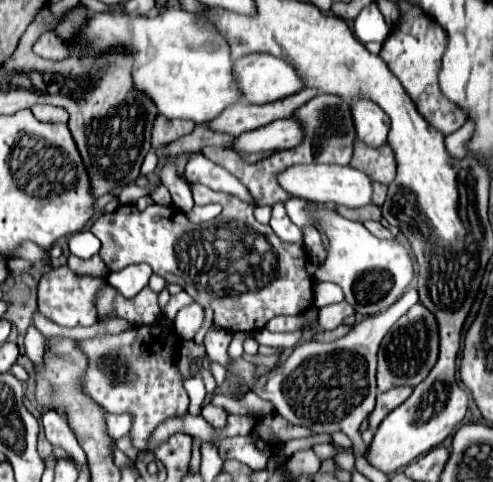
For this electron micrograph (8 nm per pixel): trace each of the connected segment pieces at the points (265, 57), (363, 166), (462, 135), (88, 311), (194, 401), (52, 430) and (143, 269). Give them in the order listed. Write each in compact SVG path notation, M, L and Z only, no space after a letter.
M248 54L236 60L236 74L238 74L238 86L242 86L244 102L248 104L270 104L294 96L306 88L304 78L296 72L296 68L272 54Z
M356 138L354 156L350 160L350 166L358 168L358 170L366 170L366 174L370 174L370 178L374 178L376 182L380 182L384 186L388 186L396 176L396 158L388 144L372 148Z
M468 120L460 130L446 136L446 148L454 158L464 158L468 154L468 142L474 134L474 128L476 128L474 120Z
M58 266L46 272L38 284L38 308L40 312L60 326L92 326L98 322L96 296L106 286L104 278L80 276L68 266Z
M193 377L184 380L184 388L189 396L189 413L192 415L201 415L201 410L206 398L207 392L201 378Z
M46 410L42 414L42 428L44 428L48 442L62 446L78 464L86 464L86 454L80 448L74 432L70 430L70 426L62 420L62 416L56 410Z
M134 264L134 266L128 266L120 272L110 272L108 274L108 284L112 288L116 288L124 298L132 298L148 284L150 276L152 276L150 266Z

